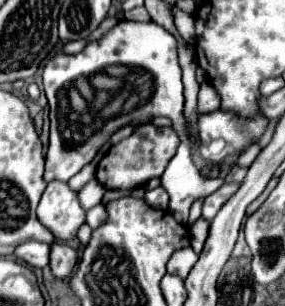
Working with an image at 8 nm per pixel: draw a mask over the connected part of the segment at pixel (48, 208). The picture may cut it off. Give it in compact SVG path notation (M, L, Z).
M63 182L47 184L37 216L57 240L69 240L77 236L79 226L85 222L85 210L79 206L77 194Z

